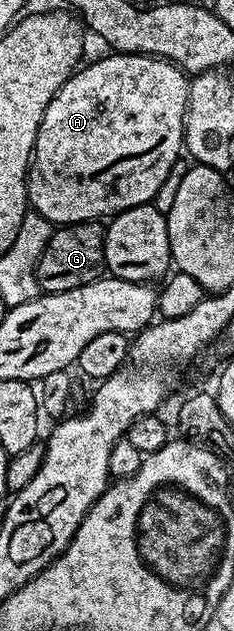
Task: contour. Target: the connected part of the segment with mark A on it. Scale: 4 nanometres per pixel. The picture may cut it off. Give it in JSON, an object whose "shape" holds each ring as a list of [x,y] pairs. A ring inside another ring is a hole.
{"shape":[[[112,52],[107,56],[109,58],[100,58],[97,62],[90,63],[89,66],[81,65],[65,80],[62,88],[50,100],[50,104],[42,116],[42,124],[38,128],[36,148],[32,152],[32,160],[28,168],[28,205],[57,227],[71,226],[73,222],[104,220],[109,216],[121,214],[123,210],[149,205],[155,199],[152,197],[163,188],[164,181],[167,180],[168,173],[171,172],[180,150],[182,154],[185,149],[184,116],[188,113],[189,75],[185,74],[175,62],[170,62],[166,58],[153,58],[151,54]]]}

